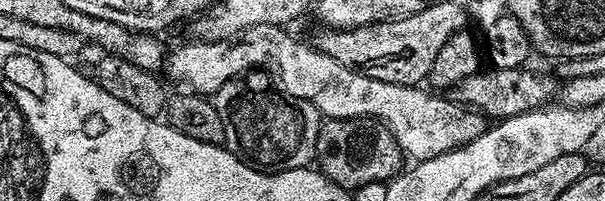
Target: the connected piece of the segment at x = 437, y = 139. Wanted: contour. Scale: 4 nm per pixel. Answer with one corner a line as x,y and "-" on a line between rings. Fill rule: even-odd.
258,25
246,29
232,41
187,42
188,44
182,45
173,56
171,53
167,57
166,72
169,72
174,79
181,80
184,83
181,85
187,86
197,94
215,94
235,76
242,76
249,70
263,70
286,94
294,98
302,98
315,106
321,117
334,120
379,120
388,127
390,134
394,134
401,153
405,157
413,156
411,159
416,162
438,158
438,154
446,154
456,148
462,148
474,138
481,136
490,126
484,113
463,104
457,104
447,95
433,94
427,87
424,89
424,86
396,85
394,82
382,82
378,78
368,77
363,71
348,68
342,62
316,51
311,43
303,44
302,41
295,40
288,31
287,27
278,25

